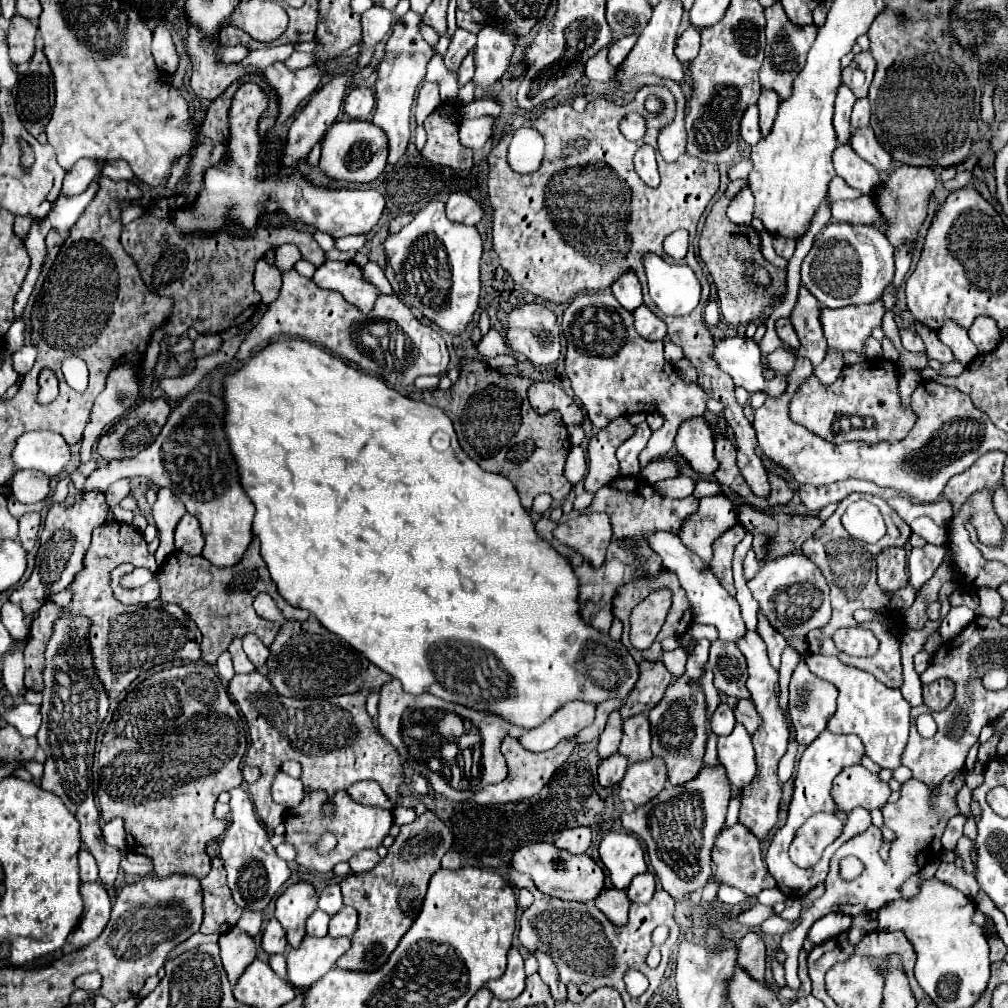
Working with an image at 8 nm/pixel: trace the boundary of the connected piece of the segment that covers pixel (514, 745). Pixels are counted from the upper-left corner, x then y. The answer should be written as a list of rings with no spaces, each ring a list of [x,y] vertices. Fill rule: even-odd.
[[[507,736],[503,740],[503,744],[501,744],[501,752],[503,752],[503,756],[507,760],[509,776],[503,782],[487,786],[481,792],[477,792],[473,796],[473,800],[477,804],[483,804],[483,806],[497,806],[497,804],[507,804],[507,802],[519,802],[523,798],[529,798],[533,794],[537,794],[543,788],[543,784],[553,776],[553,772],[569,758],[569,754],[571,754],[573,748],[575,748],[575,742],[563,740],[553,750],[547,750],[547,752],[529,752],[529,750],[521,748],[521,744],[515,738]]]

